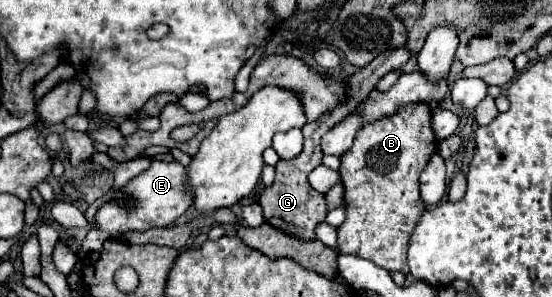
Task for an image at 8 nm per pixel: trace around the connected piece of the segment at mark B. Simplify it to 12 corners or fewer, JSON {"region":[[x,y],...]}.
{"region":[[431,108],[359,128],[339,168],[341,254],[409,272]]}

